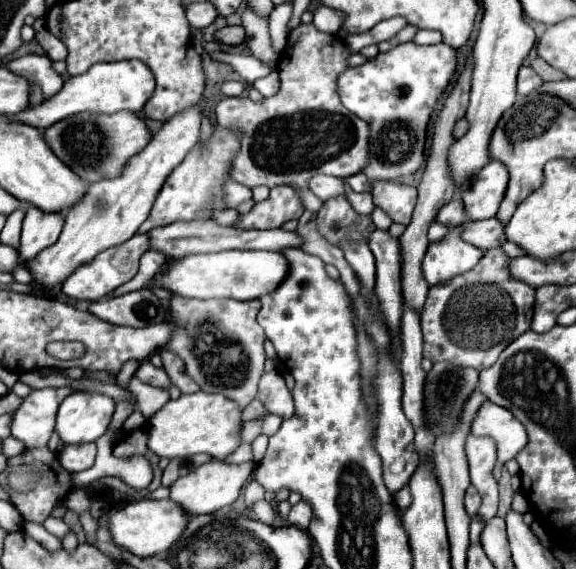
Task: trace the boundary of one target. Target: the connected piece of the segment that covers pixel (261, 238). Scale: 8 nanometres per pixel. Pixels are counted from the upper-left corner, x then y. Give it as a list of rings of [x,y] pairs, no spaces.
[[[191,220],[191,222],[175,222],[163,228],[155,228],[149,232],[151,248],[161,250],[167,258],[183,258],[199,252],[221,252],[221,250],[273,250],[281,252],[287,248],[301,248],[303,238],[297,232],[289,232],[283,228],[275,230],[237,230],[219,226],[213,220]]]

